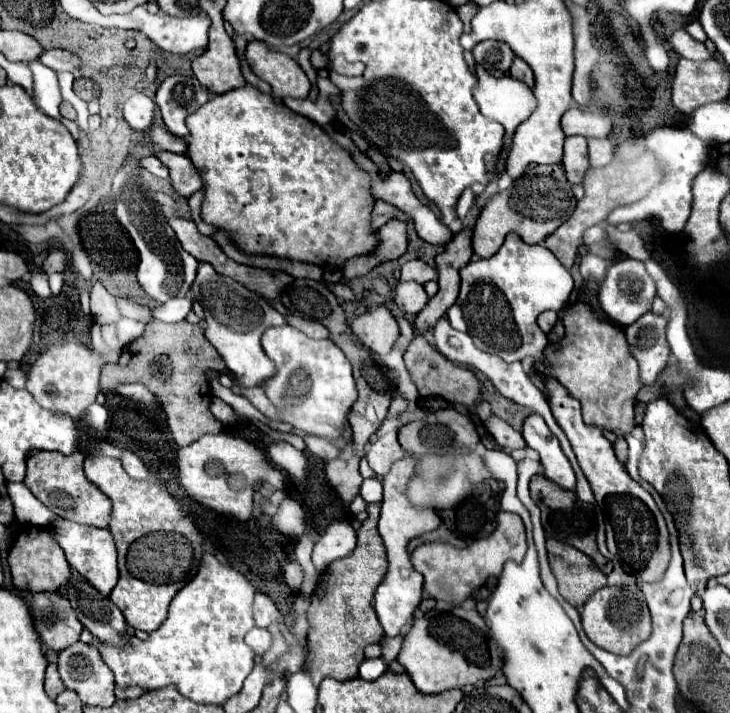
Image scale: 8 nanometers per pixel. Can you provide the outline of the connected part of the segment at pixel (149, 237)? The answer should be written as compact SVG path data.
M156 125L146 135L146 141L148 141L148 145L140 145L126 159L126 165L122 165L114 177L114 185L112 185L112 191L116 195L116 211L114 213L116 213L116 219L120 221L120 225L132 237L134 247L138 251L138 281L140 281L142 289L156 301L168 301L170 297L184 297L188 293L188 289L196 277L198 261L182 249L174 231L166 223L162 207L150 197L152 193L138 171L140 169L138 159L144 155L154 155L160 149L166 149L172 153L182 153L186 149L186 141L166 133L162 127L156 127Z

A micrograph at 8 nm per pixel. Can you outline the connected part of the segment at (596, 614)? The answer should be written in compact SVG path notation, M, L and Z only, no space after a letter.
M602 587L582 607L582 625L592 643L618 655L628 655L652 633L644 593L634 587Z

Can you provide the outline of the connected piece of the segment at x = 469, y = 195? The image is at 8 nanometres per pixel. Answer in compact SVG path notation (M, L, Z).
M466 189L466 191L462 193L462 197L460 197L458 205L456 205L456 211L458 211L458 217L460 217L462 221L466 219L466 213L468 213L468 209L472 207L472 203L474 203L474 193L472 193L472 189Z

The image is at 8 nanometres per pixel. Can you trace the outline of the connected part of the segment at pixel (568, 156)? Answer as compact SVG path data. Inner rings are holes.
M566 137L564 143L564 171L570 183L582 183L588 171L588 141L586 137Z

